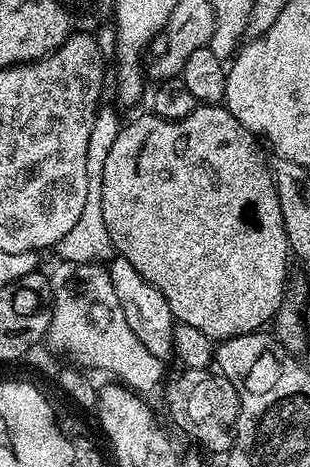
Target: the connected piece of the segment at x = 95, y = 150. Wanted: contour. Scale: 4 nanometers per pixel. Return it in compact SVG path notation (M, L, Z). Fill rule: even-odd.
M102 103L96 110L92 131L89 132L88 151L86 153L85 172L88 177L88 195L85 196L85 209L81 212L80 219L73 226L68 235L63 236L55 247L62 261L75 263L102 263L114 255L112 238L105 226L104 212L101 209L102 181L106 157L113 148L113 143L122 130L122 121L119 122L118 107L112 103Z

